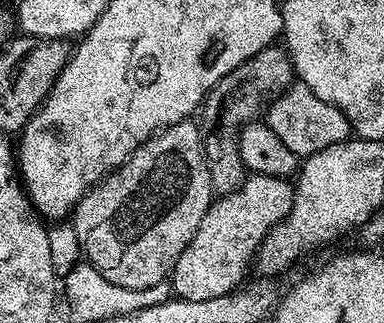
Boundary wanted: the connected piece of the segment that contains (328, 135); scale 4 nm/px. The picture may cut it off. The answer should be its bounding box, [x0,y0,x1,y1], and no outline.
[264,84,352,156]

